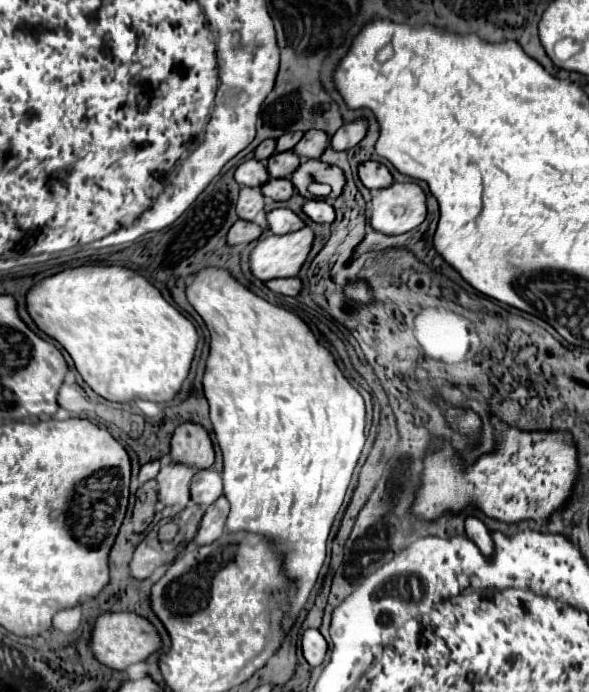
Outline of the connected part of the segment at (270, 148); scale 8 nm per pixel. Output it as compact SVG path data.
M266 139L266 141L262 141L262 143L256 147L254 157L256 157L256 159L260 159L260 161L266 161L274 151L276 151L276 141Z

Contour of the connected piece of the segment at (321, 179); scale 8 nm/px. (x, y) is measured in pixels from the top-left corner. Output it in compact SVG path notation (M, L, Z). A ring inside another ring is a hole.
M308 159L298 167L298 171L294 171L292 183L306 199L314 199L314 195L308 191L310 183L328 183L332 187L332 197L338 197L346 185L346 177L340 167L328 165L320 159Z

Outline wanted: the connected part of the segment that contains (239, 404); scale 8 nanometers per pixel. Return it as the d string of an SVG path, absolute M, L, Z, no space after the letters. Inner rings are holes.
M204 267L194 273L192 283L186 285L186 299L210 331L210 353L202 385L210 403L214 433L224 455L224 495L232 507L226 529L232 533L246 529L272 537L274 547L284 555L282 569L296 583L292 609L284 619L284 631L288 631L316 583L326 557L332 521L344 501L366 441L364 399L344 377L334 355L294 311L254 295L226 269Z

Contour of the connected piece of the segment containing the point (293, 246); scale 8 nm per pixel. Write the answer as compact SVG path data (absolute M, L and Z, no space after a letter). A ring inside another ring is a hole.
M308 227L286 235L268 235L254 247L250 269L262 281L274 277L296 277L312 249L312 241L314 233Z

